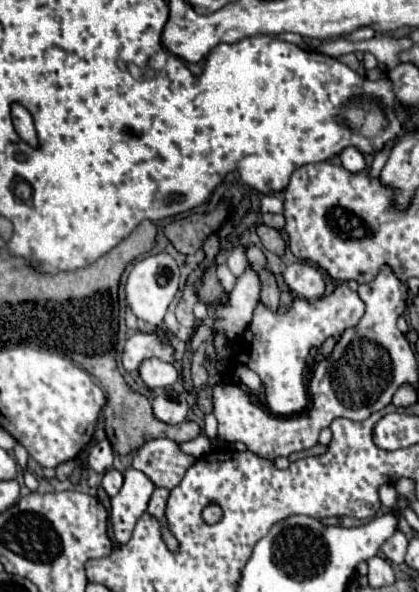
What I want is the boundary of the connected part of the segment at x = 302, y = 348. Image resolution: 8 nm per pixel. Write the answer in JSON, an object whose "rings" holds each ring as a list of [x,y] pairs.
{"rings":[[[340,283],[328,297],[314,299],[314,301],[296,297],[290,305],[280,305],[276,311],[270,311],[264,303],[260,303],[254,309],[254,317],[252,317],[252,323],[248,325],[248,329],[230,347],[234,363],[224,365],[224,369],[220,371],[220,377],[222,379],[230,379],[234,367],[236,365],[244,365],[244,367],[248,367],[250,371],[254,371],[262,379],[262,385],[266,389],[266,405],[268,405],[268,409],[272,413],[276,413],[276,415],[294,415],[294,413],[300,413],[306,407],[306,403],[308,403],[308,393],[306,393],[306,387],[304,387],[304,375],[302,373],[304,373],[310,349],[312,347],[320,347],[328,337],[340,339],[340,335],[346,329],[356,327],[360,323],[362,315],[364,315],[364,303],[358,297],[358,293],[352,291],[346,283]]]}

